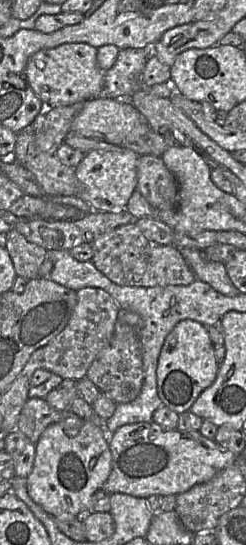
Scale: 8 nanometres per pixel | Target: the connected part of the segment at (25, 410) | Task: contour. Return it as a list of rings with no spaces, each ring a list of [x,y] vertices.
[[[29,398],[20,412],[16,429],[36,444],[50,424],[72,414],[70,410],[59,411],[53,408],[45,398]]]

